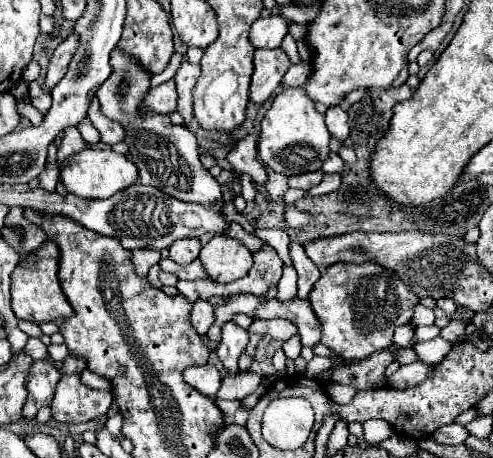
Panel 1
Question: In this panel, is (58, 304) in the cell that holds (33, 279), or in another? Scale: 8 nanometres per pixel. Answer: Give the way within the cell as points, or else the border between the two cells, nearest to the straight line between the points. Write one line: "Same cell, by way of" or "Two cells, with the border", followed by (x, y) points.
Same cell, by way of (41, 296)

